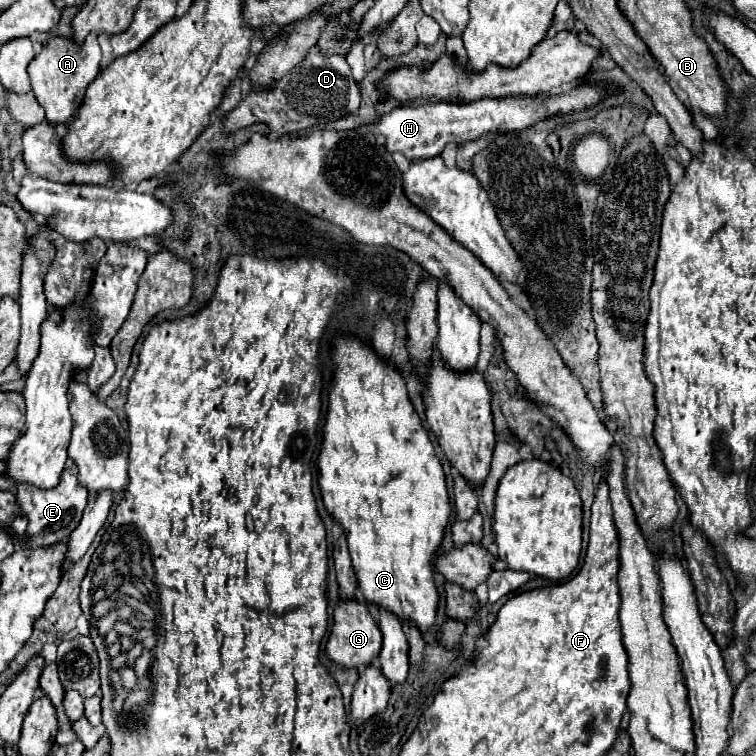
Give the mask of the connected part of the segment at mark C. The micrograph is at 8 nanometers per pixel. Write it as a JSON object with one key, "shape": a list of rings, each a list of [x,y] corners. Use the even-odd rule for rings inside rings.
{"shape":[[[335,340],[333,360],[337,362],[337,370],[329,392],[323,446],[317,460],[319,488],[327,512],[341,524],[347,536],[353,570],[357,574],[357,584],[365,602],[383,608],[379,610],[379,628],[383,632],[383,648],[379,654],[381,672],[391,684],[403,684],[409,674],[409,646],[407,636],[401,630],[401,622],[413,622],[419,630],[429,632],[435,628],[435,616],[439,608],[433,560],[441,548],[451,516],[445,472],[427,430],[409,402],[405,380],[397,368],[389,360],[381,360],[359,340]]]}

